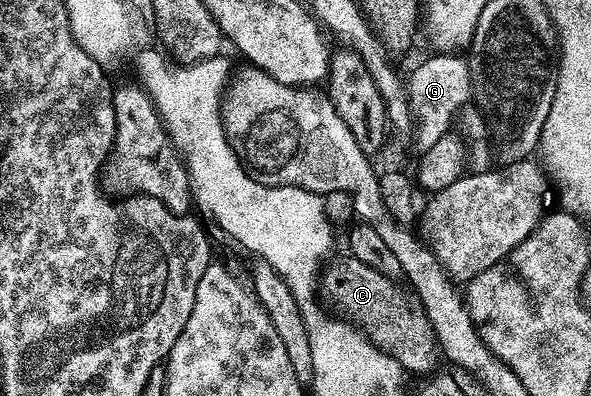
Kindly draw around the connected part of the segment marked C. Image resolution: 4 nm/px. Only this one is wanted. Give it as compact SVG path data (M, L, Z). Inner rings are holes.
M345 254L342 260L337 260L329 269L324 269L319 280L319 288L329 295L329 300L337 304L336 315L344 318L353 327L358 328L363 335L369 337L369 341L380 348L381 351L395 358L408 373L425 372L428 373L433 363L439 360L439 349L437 346L437 335L433 333L433 327L429 319L425 317L425 310L416 299L411 298L397 285L398 281L391 276L385 276L379 270L367 266L361 260L356 260L352 254Z

